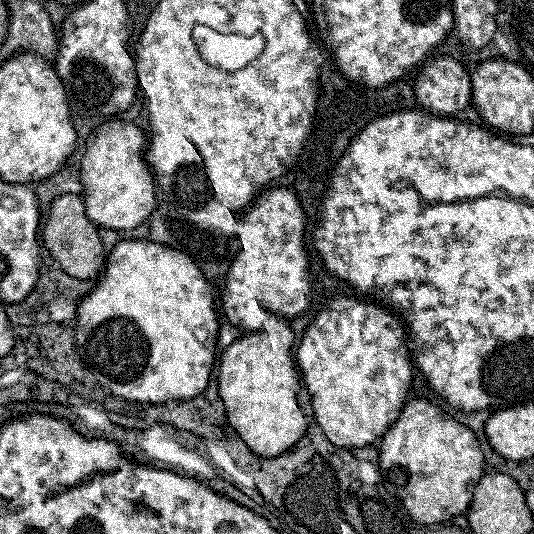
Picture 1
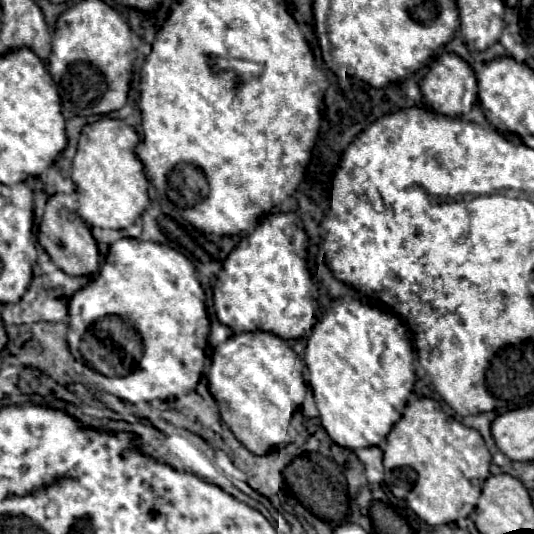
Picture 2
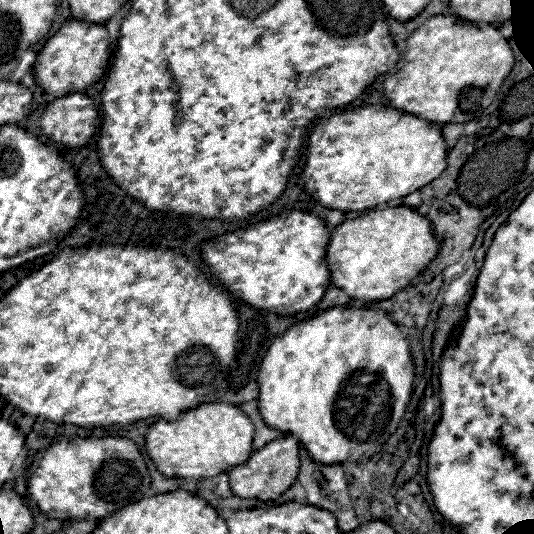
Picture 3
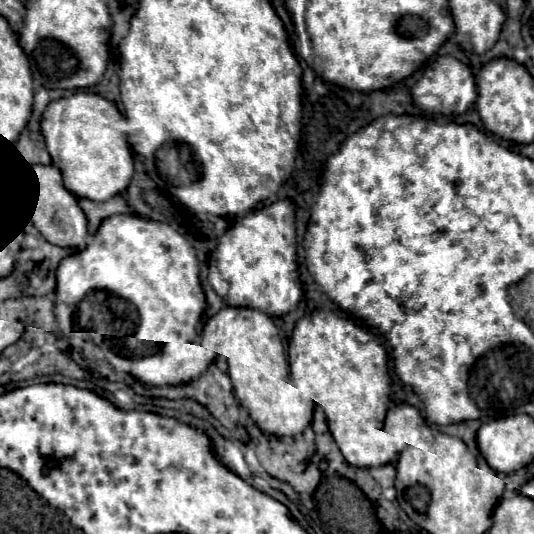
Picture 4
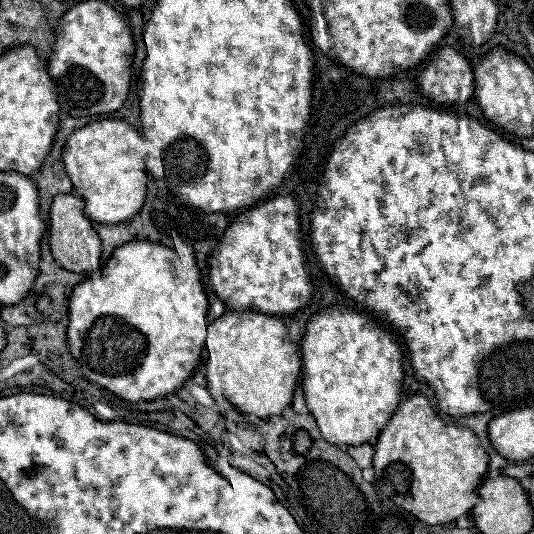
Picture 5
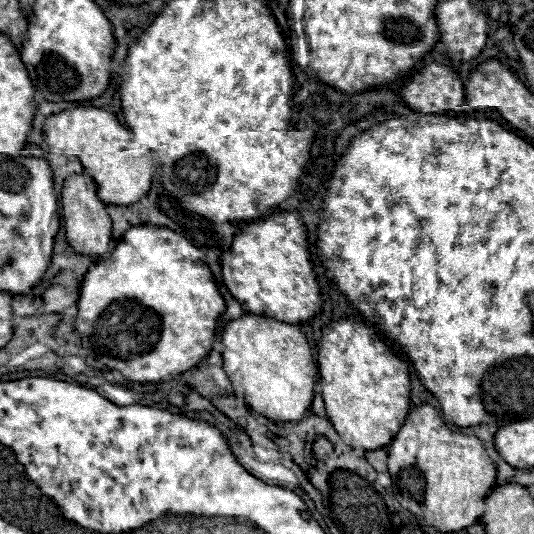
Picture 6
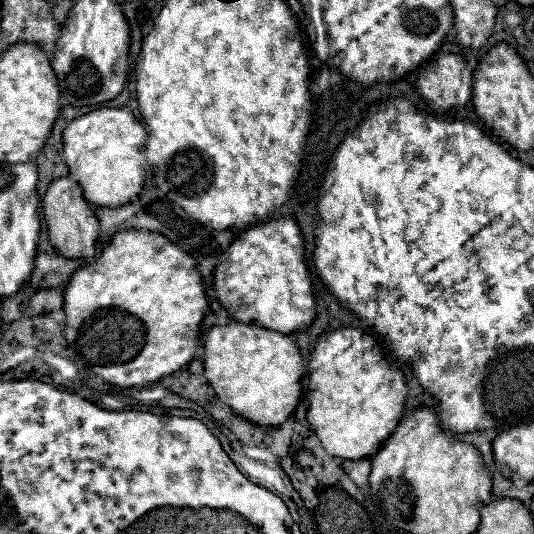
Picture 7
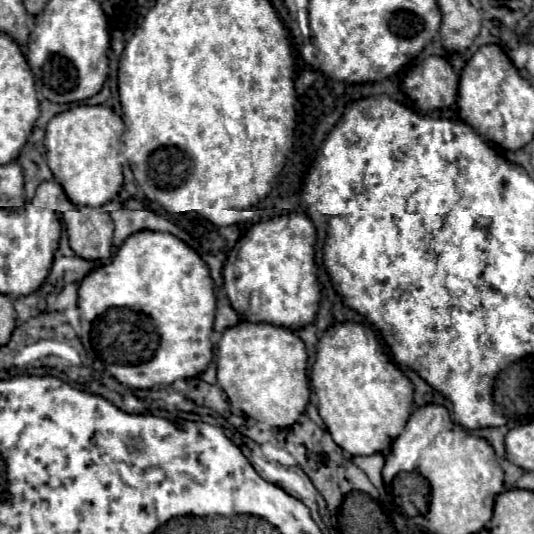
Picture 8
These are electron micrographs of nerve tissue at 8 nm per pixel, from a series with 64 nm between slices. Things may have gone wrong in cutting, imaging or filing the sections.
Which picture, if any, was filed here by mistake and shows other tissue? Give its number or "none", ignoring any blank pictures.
none

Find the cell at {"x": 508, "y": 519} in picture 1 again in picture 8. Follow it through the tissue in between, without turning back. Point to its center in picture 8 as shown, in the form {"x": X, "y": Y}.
{"x": 519, "y": 524}

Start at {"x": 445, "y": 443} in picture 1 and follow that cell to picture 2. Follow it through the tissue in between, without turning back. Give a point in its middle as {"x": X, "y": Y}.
{"x": 452, "y": 463}

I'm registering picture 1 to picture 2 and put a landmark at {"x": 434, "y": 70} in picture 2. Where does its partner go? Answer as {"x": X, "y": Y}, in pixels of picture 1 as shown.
{"x": 427, "y": 69}

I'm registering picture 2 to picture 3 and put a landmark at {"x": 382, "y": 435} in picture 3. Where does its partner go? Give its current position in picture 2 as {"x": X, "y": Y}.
{"x": 83, "y": 362}

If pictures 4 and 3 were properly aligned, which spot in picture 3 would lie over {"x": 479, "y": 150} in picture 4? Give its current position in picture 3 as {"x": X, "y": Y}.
{"x": 122, "y": 77}

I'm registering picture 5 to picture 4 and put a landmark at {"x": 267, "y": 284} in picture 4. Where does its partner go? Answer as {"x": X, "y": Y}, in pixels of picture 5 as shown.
{"x": 275, "y": 283}

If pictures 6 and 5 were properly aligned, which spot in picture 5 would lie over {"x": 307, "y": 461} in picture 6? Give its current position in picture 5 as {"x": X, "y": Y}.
{"x": 286, "y": 456}

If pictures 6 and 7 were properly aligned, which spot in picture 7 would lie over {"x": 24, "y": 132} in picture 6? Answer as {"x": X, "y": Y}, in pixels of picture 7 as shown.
{"x": 44, "y": 137}

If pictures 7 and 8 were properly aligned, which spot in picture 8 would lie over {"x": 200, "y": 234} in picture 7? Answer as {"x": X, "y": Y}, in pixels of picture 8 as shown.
{"x": 209, "y": 231}

